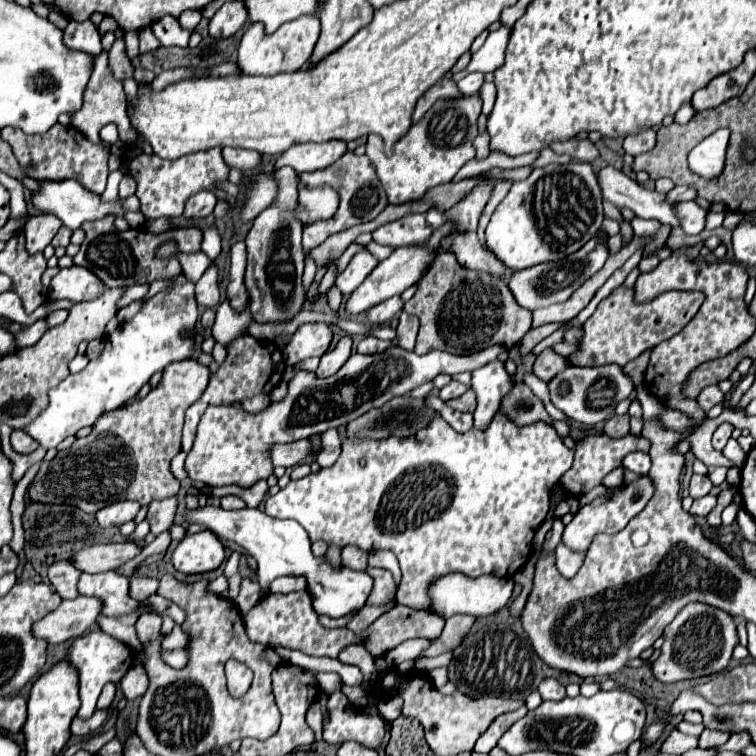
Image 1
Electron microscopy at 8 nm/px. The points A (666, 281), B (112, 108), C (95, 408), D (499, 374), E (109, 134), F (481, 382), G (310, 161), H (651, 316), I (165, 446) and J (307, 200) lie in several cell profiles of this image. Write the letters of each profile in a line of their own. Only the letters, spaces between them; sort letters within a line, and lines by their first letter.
A
B
C
D F
E
G
H
I
J

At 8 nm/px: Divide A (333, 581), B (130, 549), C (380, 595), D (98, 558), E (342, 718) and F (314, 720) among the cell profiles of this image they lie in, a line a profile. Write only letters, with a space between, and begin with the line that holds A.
A
B D
C
E
F

